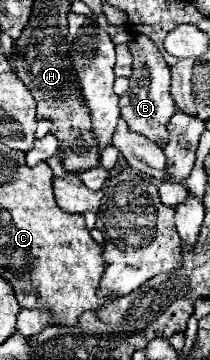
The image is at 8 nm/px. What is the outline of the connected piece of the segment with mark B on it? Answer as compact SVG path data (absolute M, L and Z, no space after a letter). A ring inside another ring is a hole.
M132 35L132 39L128 41L128 47L134 55L134 71L132 71L132 77L130 77L128 91L120 97L122 117L126 119L126 123L130 125L132 131L136 131L136 133L148 137L152 143L164 147L166 141L168 141L166 125L168 125L170 117L176 113L174 99L168 91L170 89L168 65L164 63L162 53L144 35Z

